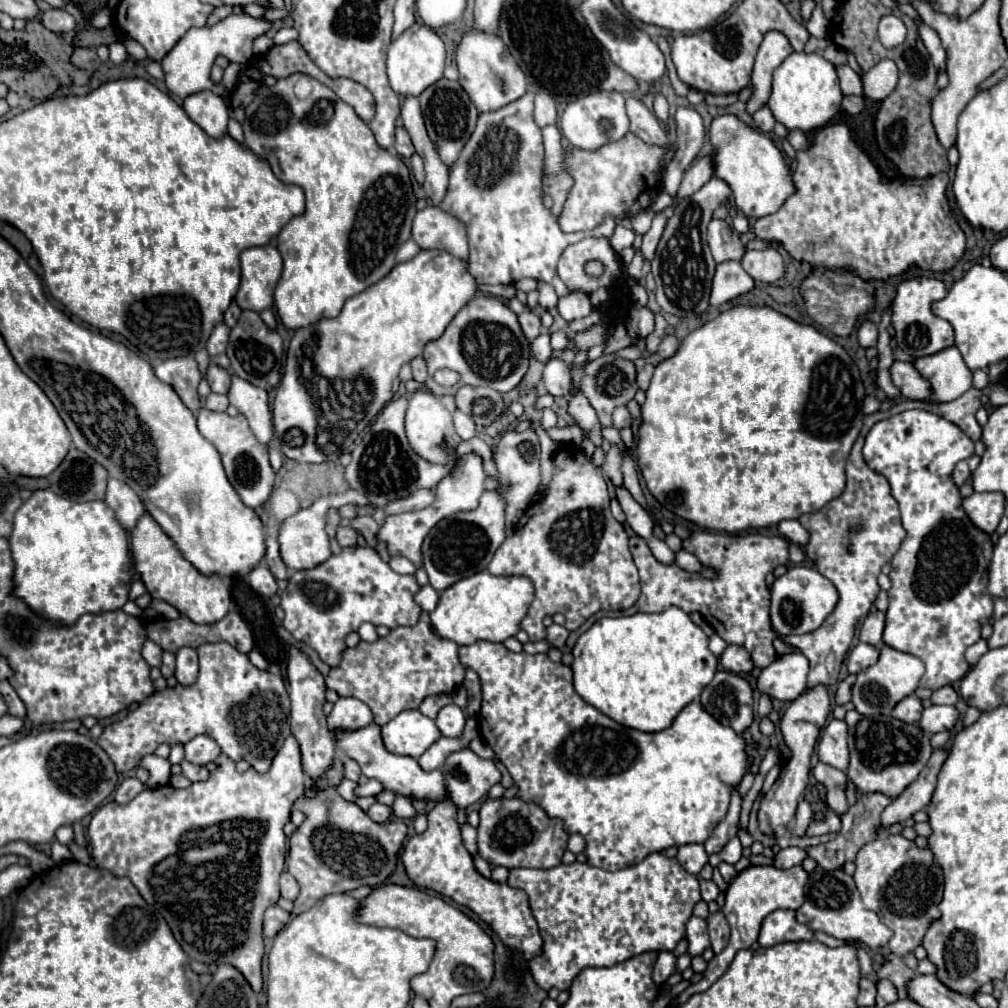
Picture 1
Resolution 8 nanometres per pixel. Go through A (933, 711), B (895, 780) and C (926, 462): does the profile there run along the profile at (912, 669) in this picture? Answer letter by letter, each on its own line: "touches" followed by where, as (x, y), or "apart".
A: apart
B: touches (869, 715)
C: touches (909, 654)

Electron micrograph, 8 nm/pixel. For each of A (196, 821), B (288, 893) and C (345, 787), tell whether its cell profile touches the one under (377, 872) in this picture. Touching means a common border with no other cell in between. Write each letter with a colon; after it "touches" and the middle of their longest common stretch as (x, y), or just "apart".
A: touches (286, 854)
B: touches (295, 880)
C: touches (340, 794)

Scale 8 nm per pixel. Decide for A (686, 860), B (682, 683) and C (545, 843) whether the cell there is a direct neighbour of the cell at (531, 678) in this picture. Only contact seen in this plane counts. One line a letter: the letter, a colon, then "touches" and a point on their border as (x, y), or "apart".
A: touches (690, 843)
B: touches (615, 720)
C: touches (545, 813)

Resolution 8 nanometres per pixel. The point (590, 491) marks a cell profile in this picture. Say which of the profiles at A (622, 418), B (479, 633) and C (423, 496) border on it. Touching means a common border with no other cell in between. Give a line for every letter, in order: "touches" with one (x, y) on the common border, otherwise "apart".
A: apart
B: touches (518, 576)
C: apart

